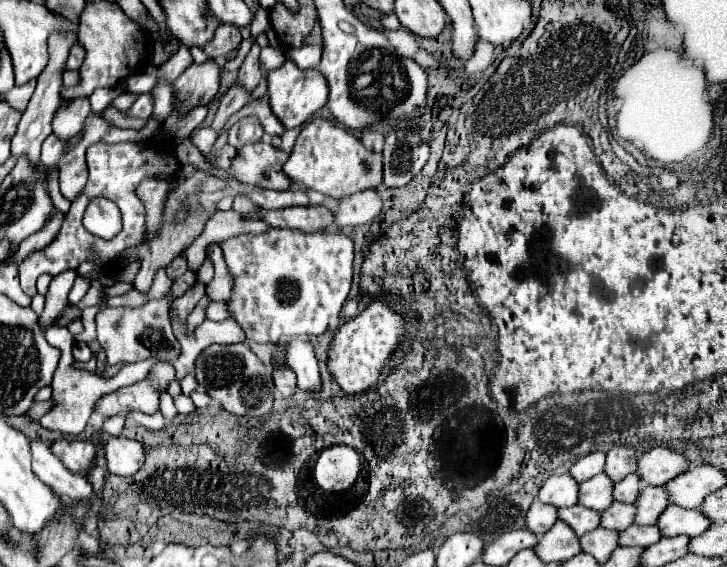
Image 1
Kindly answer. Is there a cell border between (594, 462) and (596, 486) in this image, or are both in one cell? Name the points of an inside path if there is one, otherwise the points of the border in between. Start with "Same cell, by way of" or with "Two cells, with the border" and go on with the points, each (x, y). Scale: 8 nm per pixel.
Two cells, with the border (579, 484), (584, 483), (585, 481), (588, 481), (591, 477), (596, 477), (598, 474), (604, 472)

